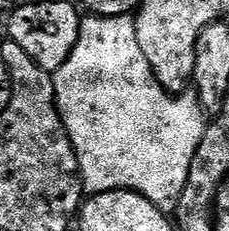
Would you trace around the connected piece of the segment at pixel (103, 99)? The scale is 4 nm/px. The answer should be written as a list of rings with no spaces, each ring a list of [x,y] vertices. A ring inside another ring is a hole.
[[[132,16],[116,18],[83,18],[81,32],[69,60],[55,71],[55,103],[69,132],[69,140],[77,152],[79,174],[88,195],[110,190],[132,190],[145,200],[157,204],[164,212],[171,212],[189,178],[189,164],[201,144],[205,129],[205,115],[194,93],[168,94],[153,76],[151,65],[141,52],[135,35]]]

